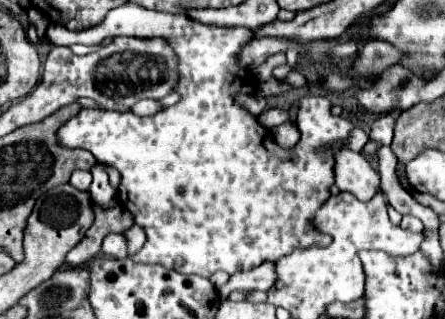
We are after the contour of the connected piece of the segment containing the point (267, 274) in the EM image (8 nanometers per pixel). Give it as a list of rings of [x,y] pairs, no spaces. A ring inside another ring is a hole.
[[[267,261],[267,263],[261,263],[259,267],[255,267],[253,271],[247,271],[247,273],[235,273],[227,285],[219,287],[218,295],[220,299],[227,299],[227,295],[231,291],[255,291],[255,289],[261,289],[261,291],[269,291],[271,285],[275,283],[275,263]]]

